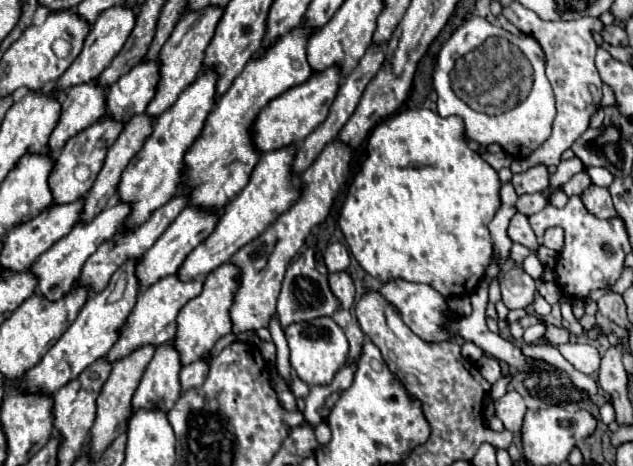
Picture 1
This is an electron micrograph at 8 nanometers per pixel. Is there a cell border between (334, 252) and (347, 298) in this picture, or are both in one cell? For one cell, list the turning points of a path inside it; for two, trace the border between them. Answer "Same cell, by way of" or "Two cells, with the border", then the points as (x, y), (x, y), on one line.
Two cells, with the border (329, 274), (334, 274), (335, 272), (349, 271)

